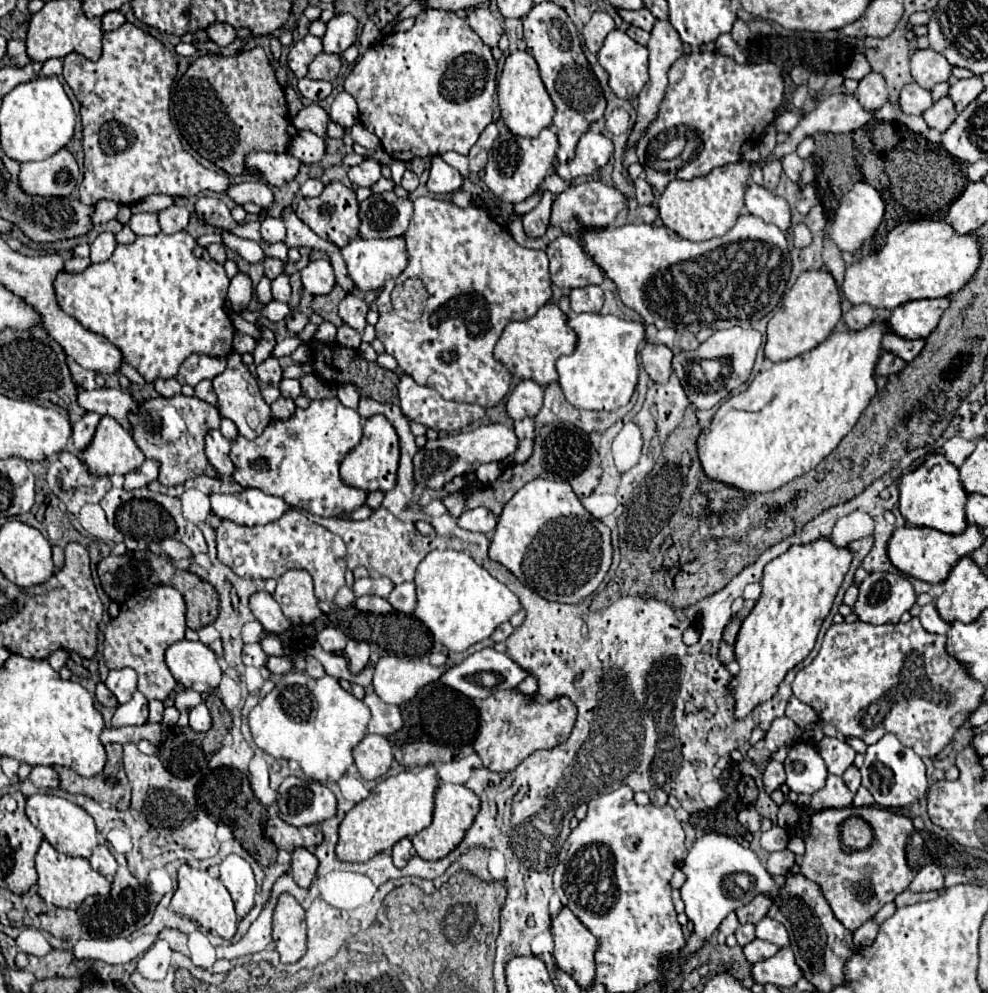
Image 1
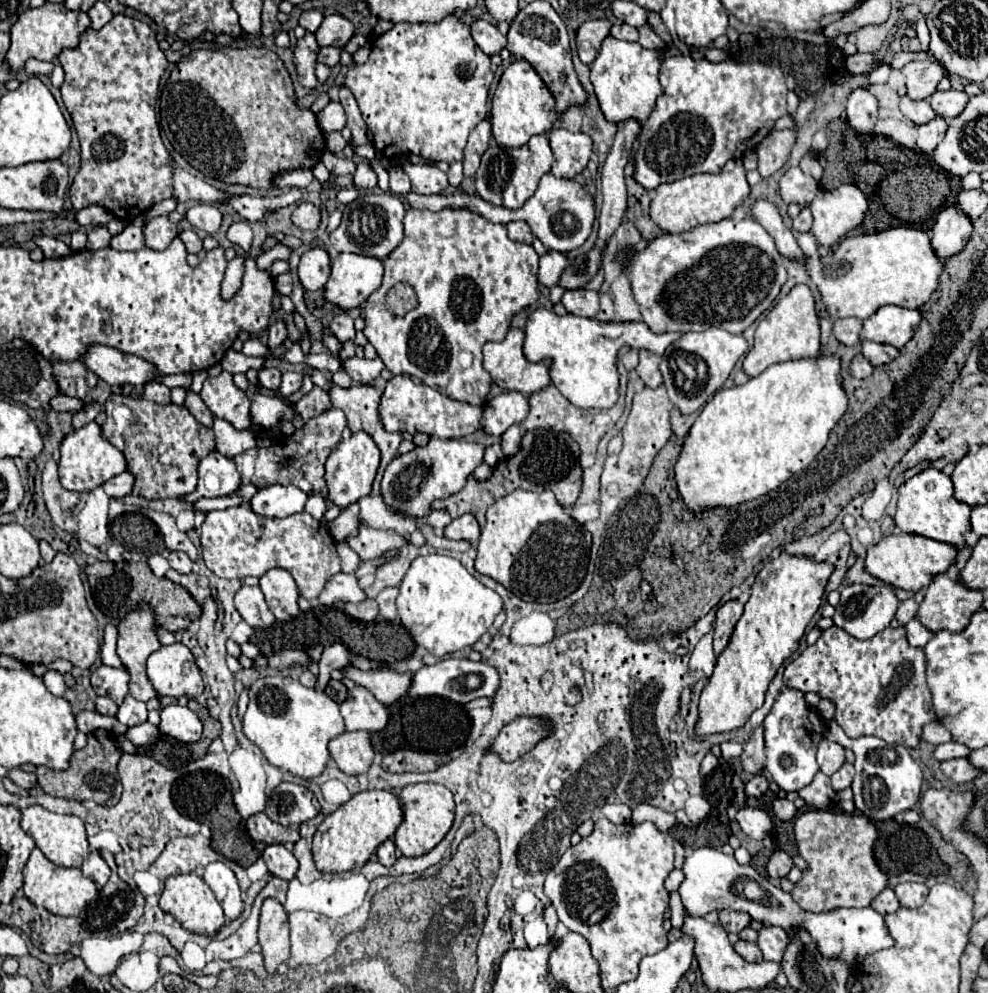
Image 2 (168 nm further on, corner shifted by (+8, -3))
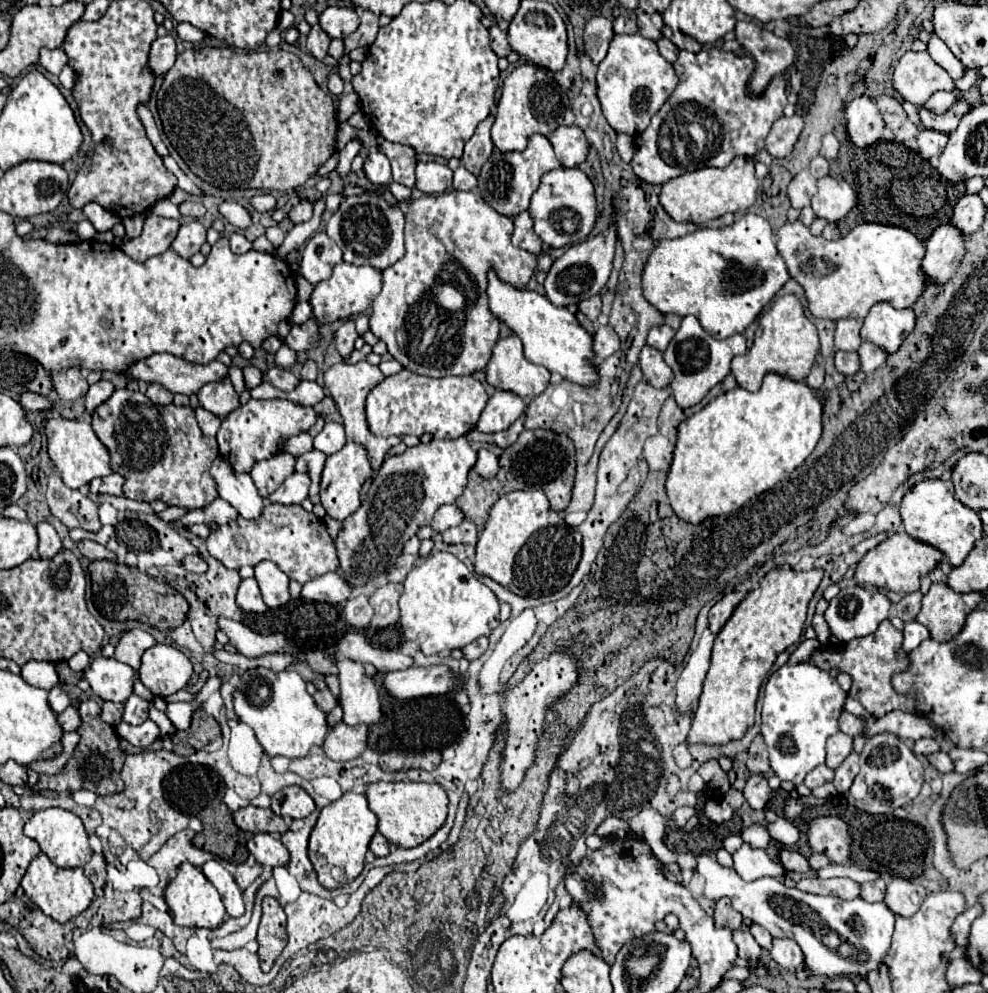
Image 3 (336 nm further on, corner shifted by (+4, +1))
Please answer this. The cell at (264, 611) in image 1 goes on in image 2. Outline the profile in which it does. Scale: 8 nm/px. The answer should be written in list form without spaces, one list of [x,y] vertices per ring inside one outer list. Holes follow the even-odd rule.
[[[243,585],[237,593],[235,593],[235,607],[239,611],[239,615],[251,625],[251,627],[269,627],[275,617],[269,611],[263,593],[259,587],[249,587]]]

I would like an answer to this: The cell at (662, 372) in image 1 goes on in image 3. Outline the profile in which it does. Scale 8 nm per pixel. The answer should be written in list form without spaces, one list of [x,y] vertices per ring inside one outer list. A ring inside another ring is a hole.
[[[643,347],[641,355],[639,355],[639,365],[643,369],[645,379],[655,385],[657,389],[667,387],[671,381],[671,369],[667,367],[667,363],[663,361],[661,351],[651,349],[651,347]]]

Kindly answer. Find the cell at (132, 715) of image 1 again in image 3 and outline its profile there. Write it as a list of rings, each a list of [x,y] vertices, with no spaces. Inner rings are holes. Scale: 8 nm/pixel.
[[[131,695],[125,703],[125,713],[123,713],[123,721],[129,725],[141,725],[147,717],[149,717],[149,701],[139,697],[139,695]]]

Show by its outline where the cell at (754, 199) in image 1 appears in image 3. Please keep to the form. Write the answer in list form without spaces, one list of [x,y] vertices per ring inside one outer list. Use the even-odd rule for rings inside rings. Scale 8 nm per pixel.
[[[795,221],[795,223],[785,223],[781,229],[777,229],[775,241],[781,257],[787,263],[789,275],[805,287],[809,311],[815,317],[831,321],[847,317],[863,319],[869,313],[869,309],[881,301],[891,303],[895,309],[913,307],[927,285],[927,277],[921,267],[921,261],[925,257],[925,245],[911,231],[903,227],[863,223],[837,241],[825,241],[823,237],[813,237],[801,221]]]

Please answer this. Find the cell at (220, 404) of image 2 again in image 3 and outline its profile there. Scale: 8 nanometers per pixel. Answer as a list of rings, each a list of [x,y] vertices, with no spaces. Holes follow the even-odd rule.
[[[229,377],[203,385],[203,389],[199,389],[197,397],[199,397],[201,407],[215,413],[219,419],[223,419],[227,413],[241,407],[239,395],[235,393]]]

